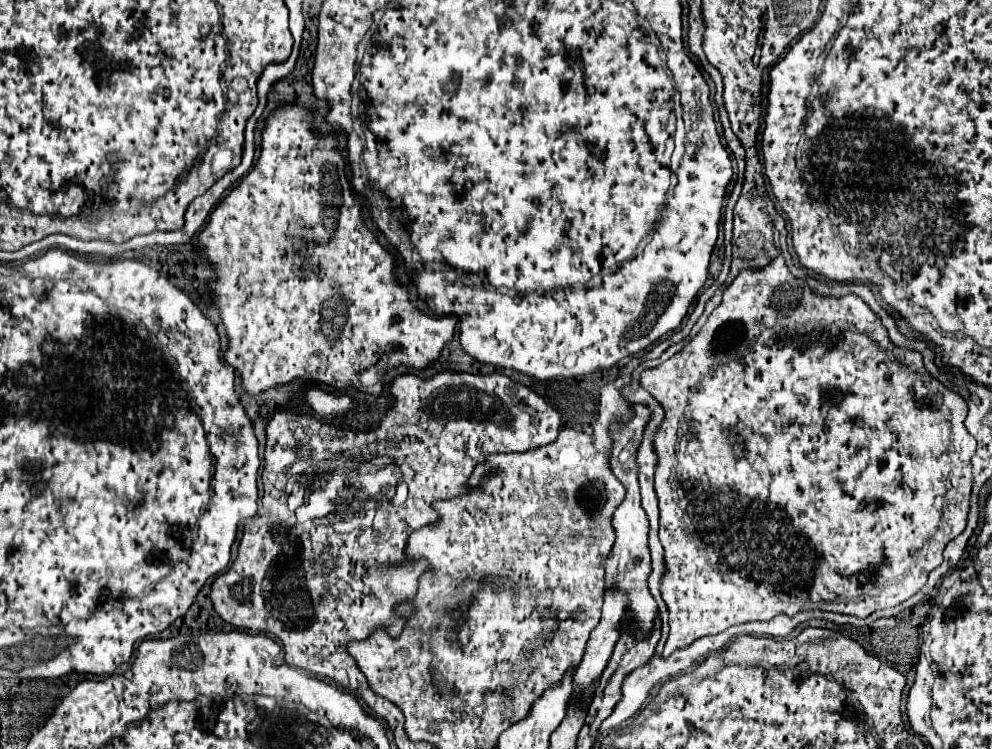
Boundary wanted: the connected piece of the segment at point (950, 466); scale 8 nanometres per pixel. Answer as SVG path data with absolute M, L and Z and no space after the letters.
M783 257L771 261L765 269L741 271L725 289L721 305L709 315L705 327L685 345L685 349L675 353L671 359L661 363L659 367L645 369L641 373L641 385L651 395L655 395L665 409L665 419L655 435L655 451L659 457L655 473L655 491L661 511L659 539L663 543L667 563L667 573L661 583L661 595L669 609L671 627L663 657L671 655L679 647L693 643L699 637L717 635L733 625L747 621L767 621L783 611L787 615L795 615L797 611L821 609L865 617L877 609L893 607L915 595L927 583L927 575L943 561L945 545L965 529L971 493L971 457L975 453L975 439L963 425L967 403L955 393L947 393L941 397L939 389L949 389L929 375L929 371L923 367L923 357L917 351L899 349L887 341L881 319L867 307L867 303L863 303L863 299L855 295L847 295L841 299L813 295L801 279L789 273Z

